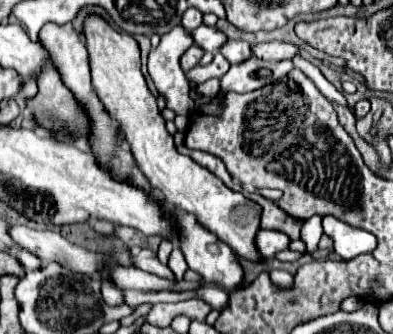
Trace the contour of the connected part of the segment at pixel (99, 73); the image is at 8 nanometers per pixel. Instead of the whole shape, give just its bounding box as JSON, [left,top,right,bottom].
[84,16,260,260]

